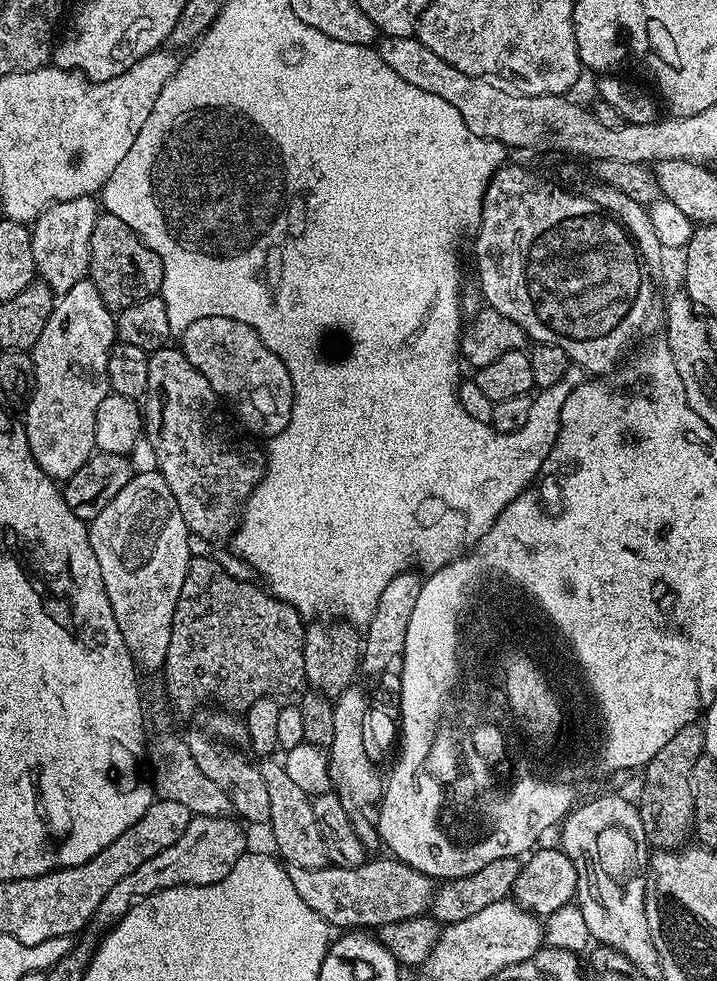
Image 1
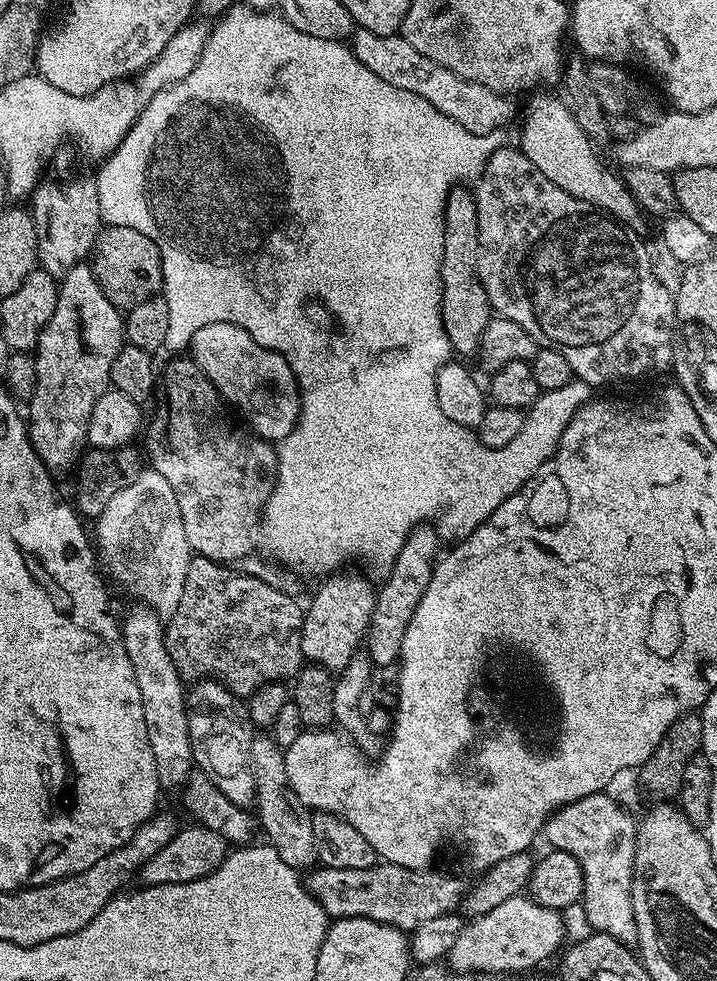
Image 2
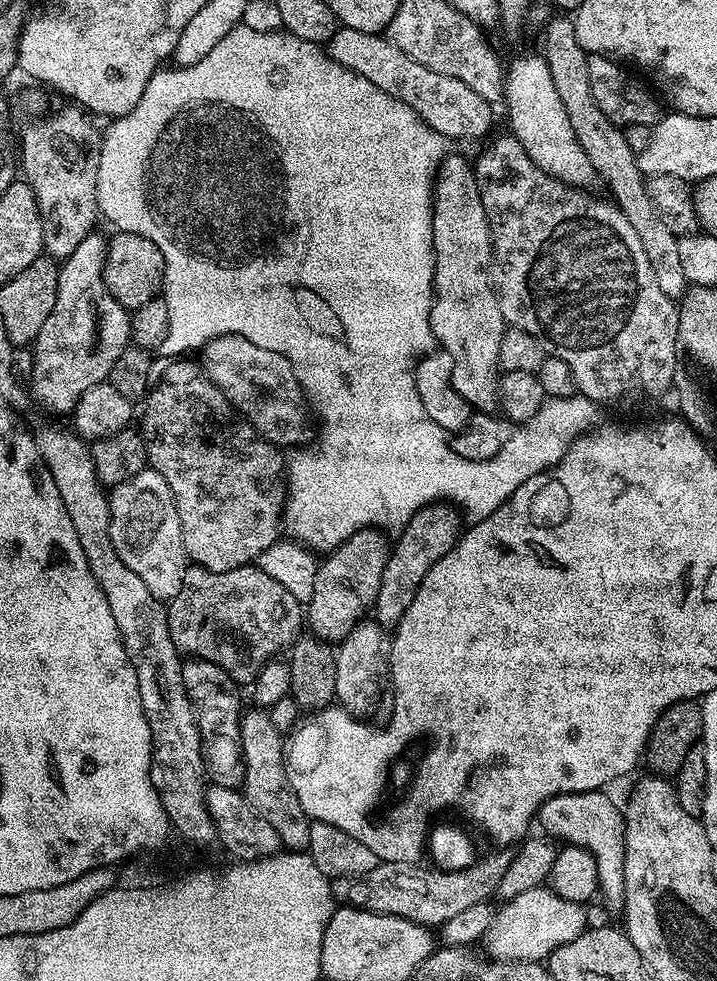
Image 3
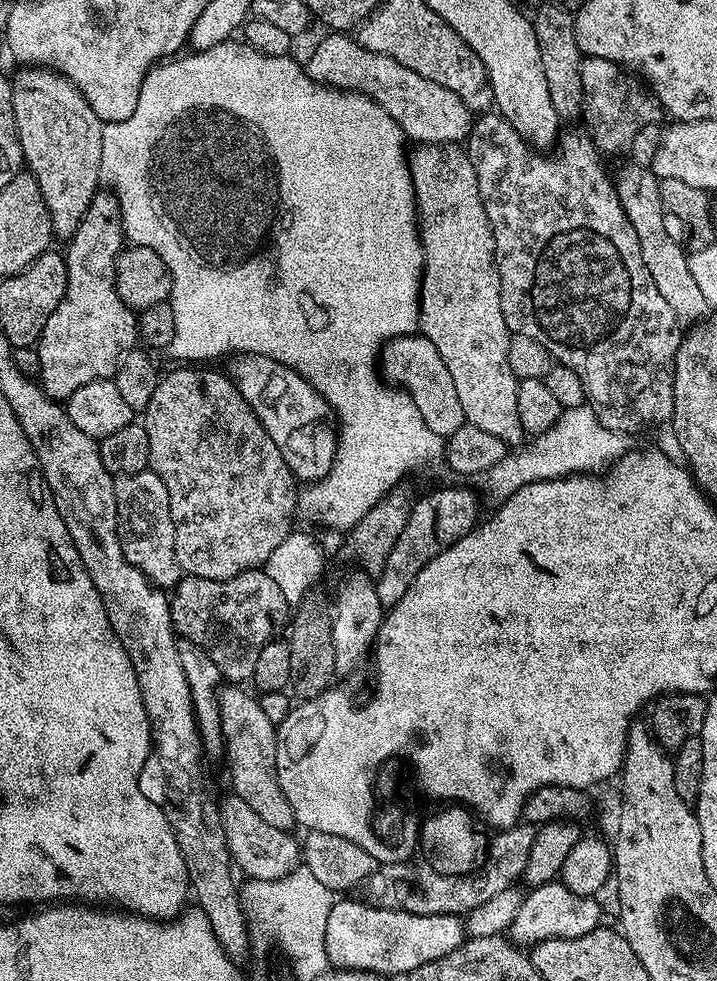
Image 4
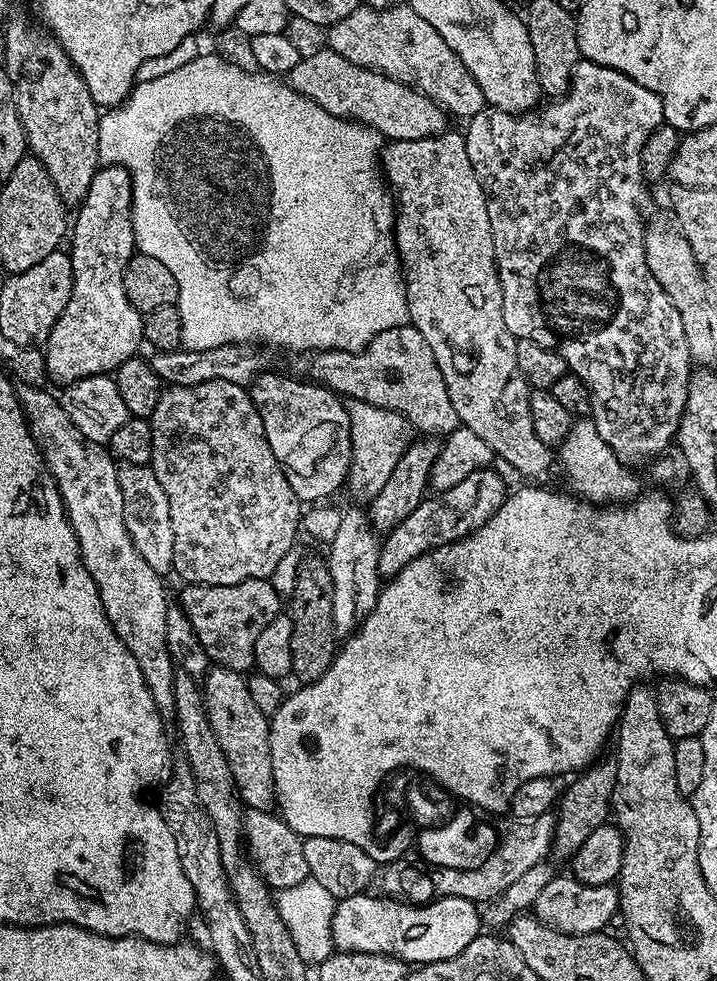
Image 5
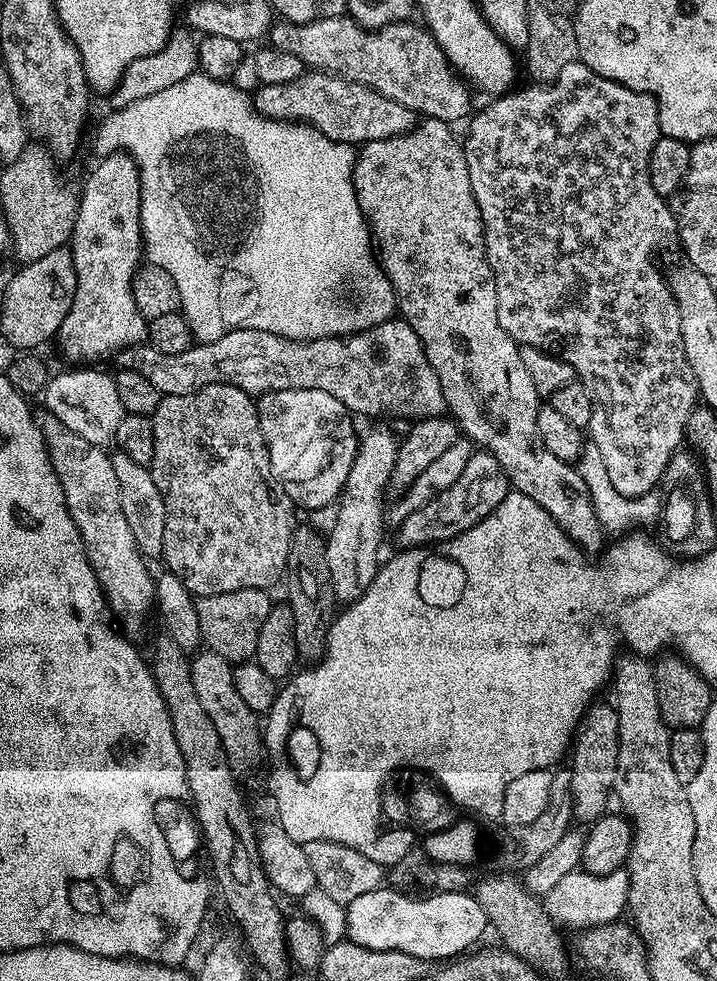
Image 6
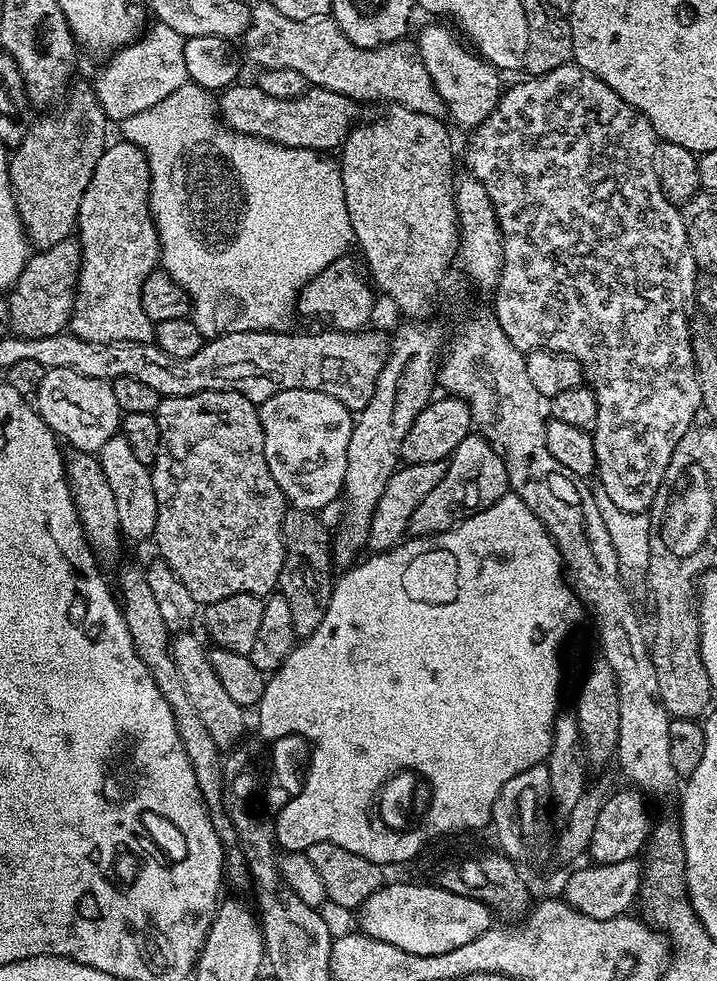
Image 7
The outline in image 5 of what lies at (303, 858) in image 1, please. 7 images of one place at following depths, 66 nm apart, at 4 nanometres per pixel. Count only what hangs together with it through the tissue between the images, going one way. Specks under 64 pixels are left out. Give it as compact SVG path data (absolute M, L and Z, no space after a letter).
M212 666L203 677L202 691L214 738L218 738L218 746L222 746L226 762L230 762L230 774L234 774L236 793L248 808L273 811L278 804L278 781L270 754L270 720L258 706L254 706L247 679L229 668Z

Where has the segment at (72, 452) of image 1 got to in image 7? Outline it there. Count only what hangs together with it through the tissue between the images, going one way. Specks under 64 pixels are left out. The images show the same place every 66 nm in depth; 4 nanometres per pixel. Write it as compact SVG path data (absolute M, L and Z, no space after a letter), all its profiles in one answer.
M117 139L104 149L98 166L94 166L94 178L82 194L82 206L78 210L76 226L80 241L80 276L76 279L76 301L70 321L71 335L90 342L118 342L137 340L153 343L154 321L146 318L142 310L142 286L160 264L160 236L150 210L150 166L148 156L129 140Z

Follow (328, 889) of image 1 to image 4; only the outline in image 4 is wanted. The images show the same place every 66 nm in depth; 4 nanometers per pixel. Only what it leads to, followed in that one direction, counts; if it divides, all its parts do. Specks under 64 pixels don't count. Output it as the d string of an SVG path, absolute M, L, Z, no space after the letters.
M521 822L513 828L497 831L495 835L491 837L484 864L468 876L443 876L430 867L425 867L424 872L416 872L412 862L380 864L366 881L367 903L376 908L427 916L467 914L474 910L474 906L482 906L482 902L487 902L488 899L502 894L502 890L513 887L523 877L526 861L530 858L530 848L536 841L536 828L527 822Z

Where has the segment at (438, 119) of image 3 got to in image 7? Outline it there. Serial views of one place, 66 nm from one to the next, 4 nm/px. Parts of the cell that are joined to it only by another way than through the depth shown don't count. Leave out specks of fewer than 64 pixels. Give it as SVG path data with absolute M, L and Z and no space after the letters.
M237 82L225 88L218 96L218 115L233 132L257 136L259 140L270 140L284 148L312 148L315 152L339 149L357 123L357 101L349 96L331 92L325 88L309 87L304 95L294 100L270 98L258 86L252 88Z

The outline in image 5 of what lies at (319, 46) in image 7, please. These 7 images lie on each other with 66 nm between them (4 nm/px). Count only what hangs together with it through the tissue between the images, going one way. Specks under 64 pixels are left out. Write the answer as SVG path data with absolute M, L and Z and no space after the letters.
M396 2L392 7L382 9L358 6L349 16L331 25L327 32L326 44L333 52L342 54L342 58L360 68L374 68L423 92L449 117L467 118L486 107L482 86L474 82L458 54L446 46L442 34L438 34L438 30L434 30L434 26L407 2Z

